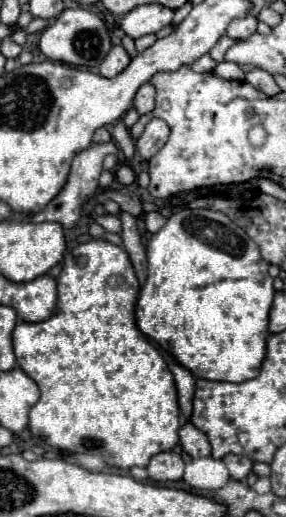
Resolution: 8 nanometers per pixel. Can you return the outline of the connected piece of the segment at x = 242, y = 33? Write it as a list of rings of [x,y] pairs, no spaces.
[[[247,16],[247,18],[237,18],[229,24],[227,28],[227,36],[235,38],[235,40],[245,40],[251,34],[255,34],[257,30],[257,18],[255,16]]]

